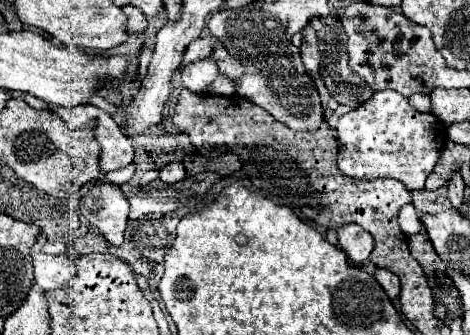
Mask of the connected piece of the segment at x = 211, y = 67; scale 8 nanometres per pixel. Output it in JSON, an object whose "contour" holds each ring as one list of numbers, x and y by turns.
{"contour":[[213,57,191,61,181,69,181,79,183,79,185,89,193,93,203,93,205,87,211,85,217,75,219,75,219,69]]}

